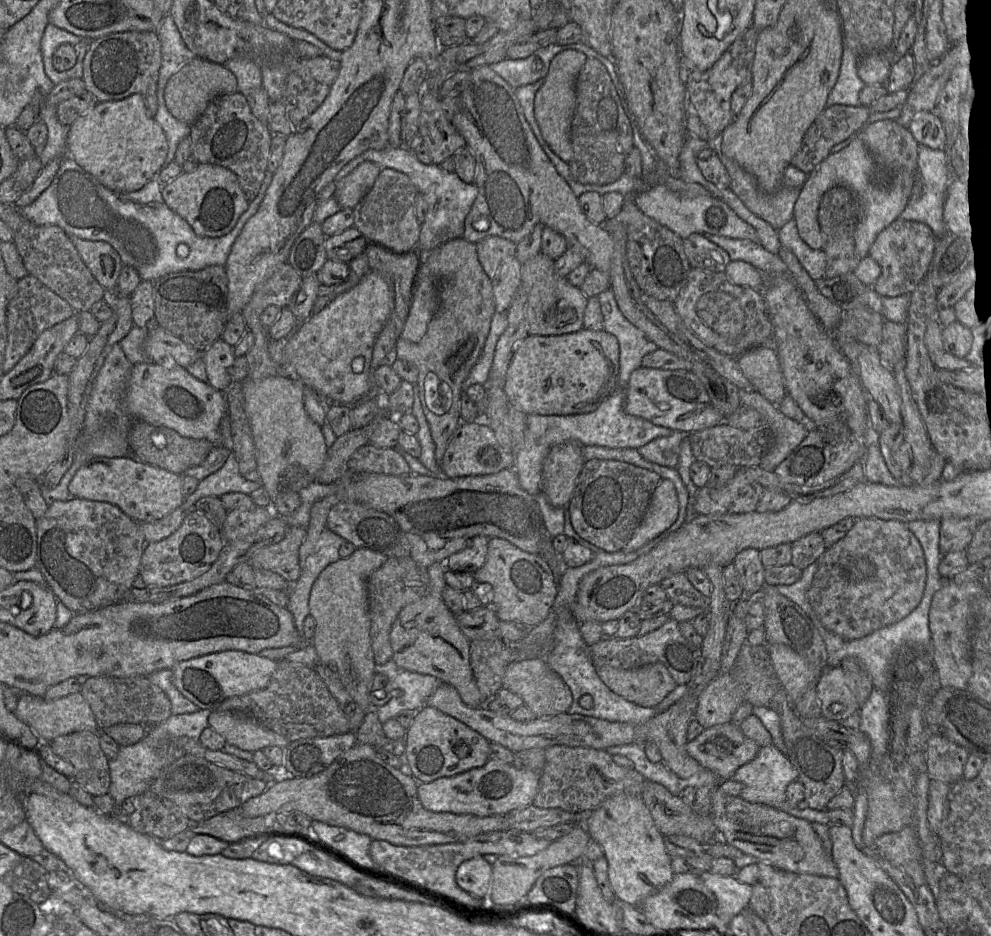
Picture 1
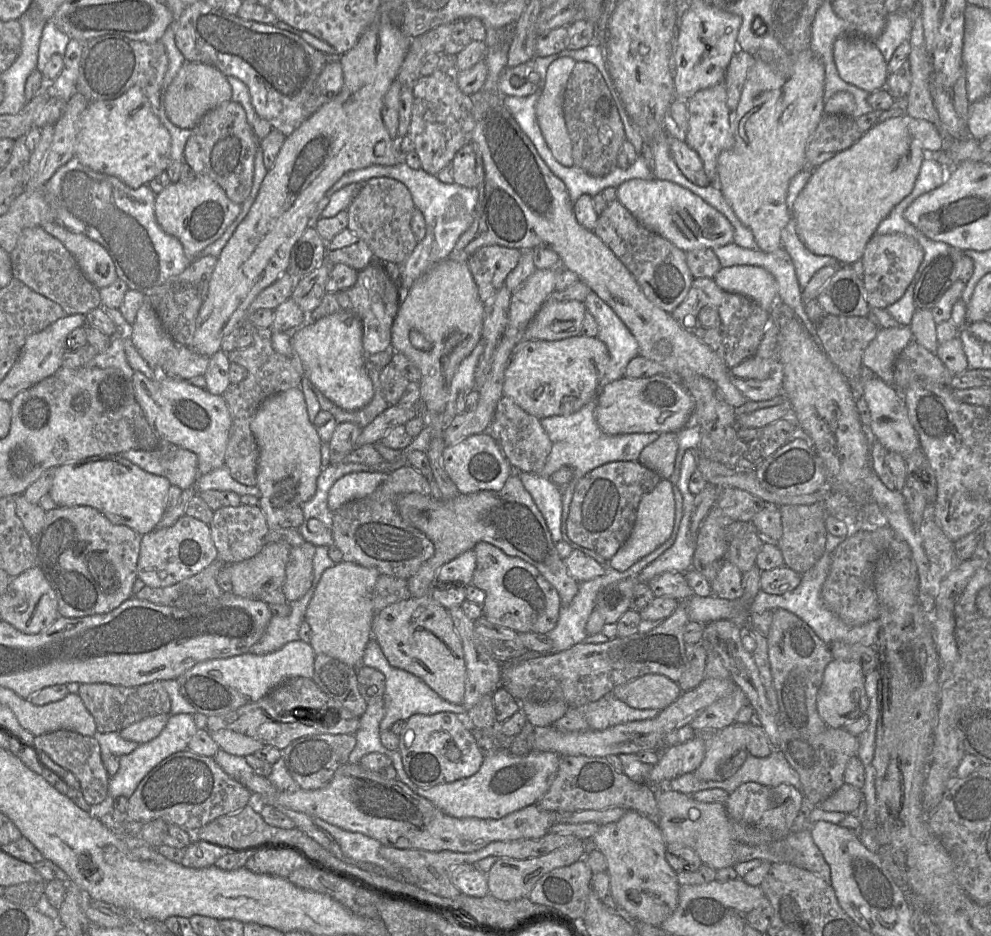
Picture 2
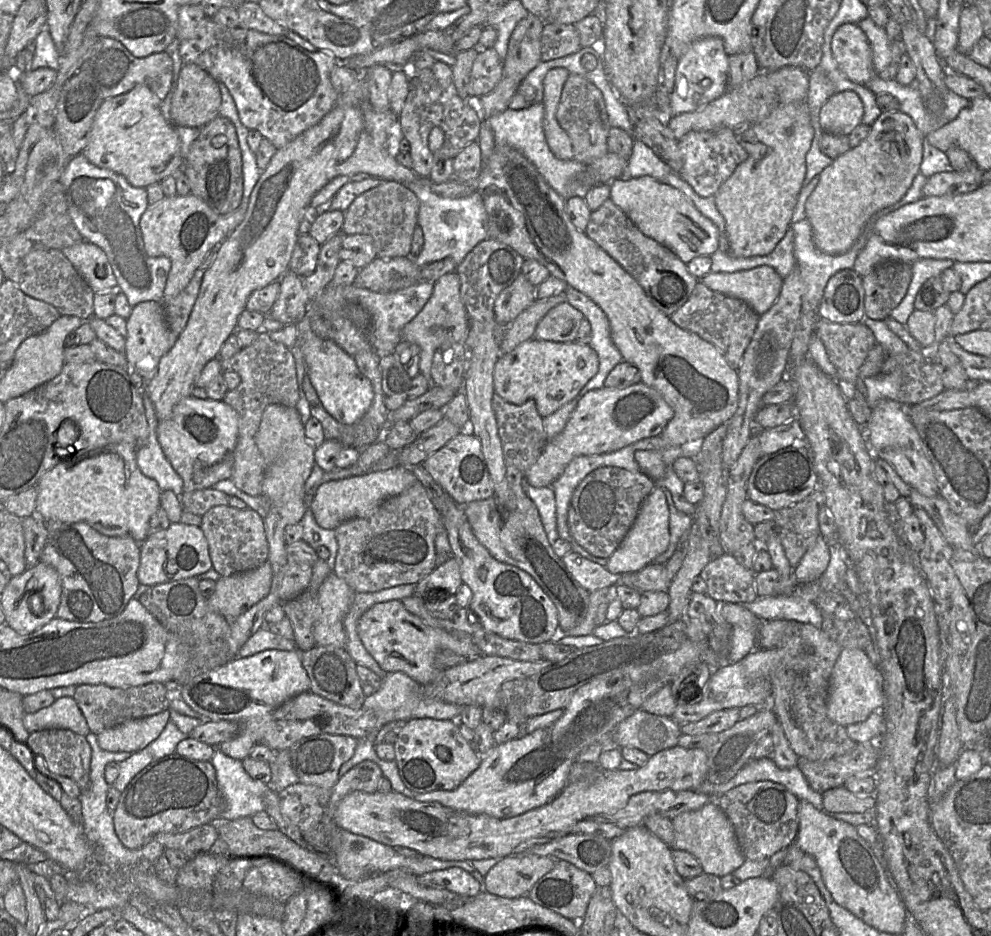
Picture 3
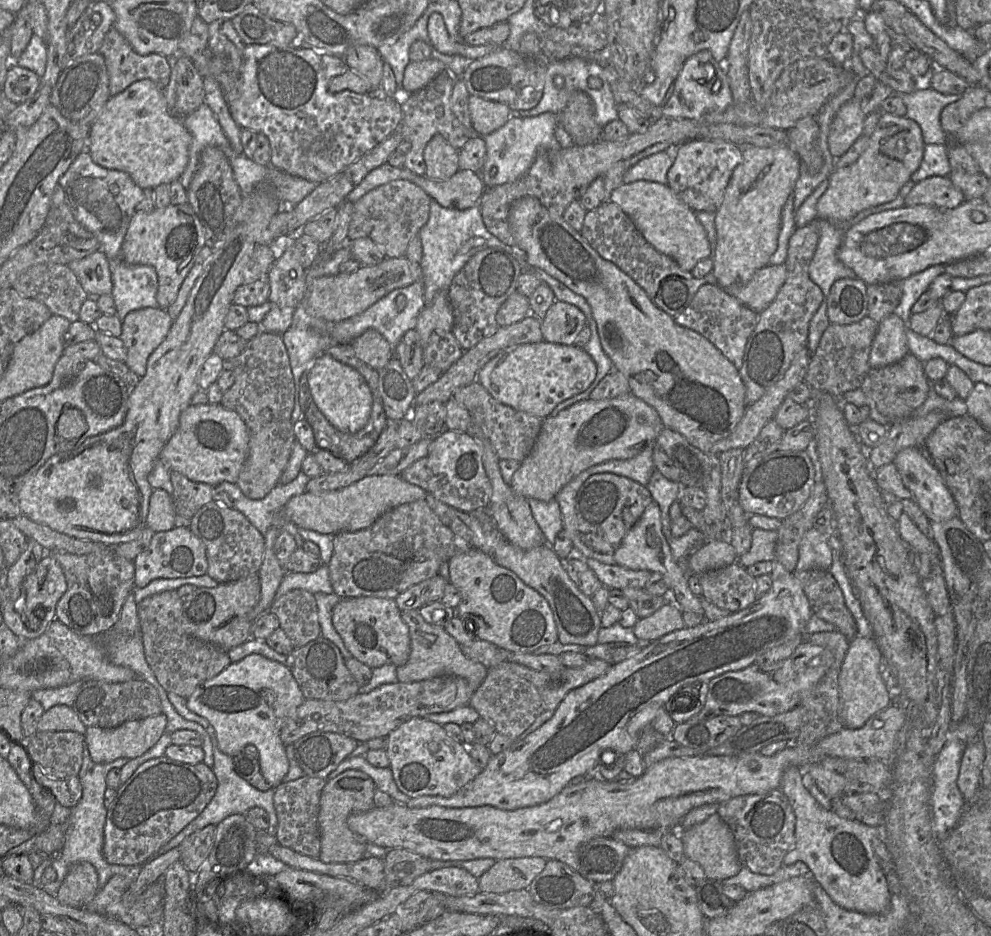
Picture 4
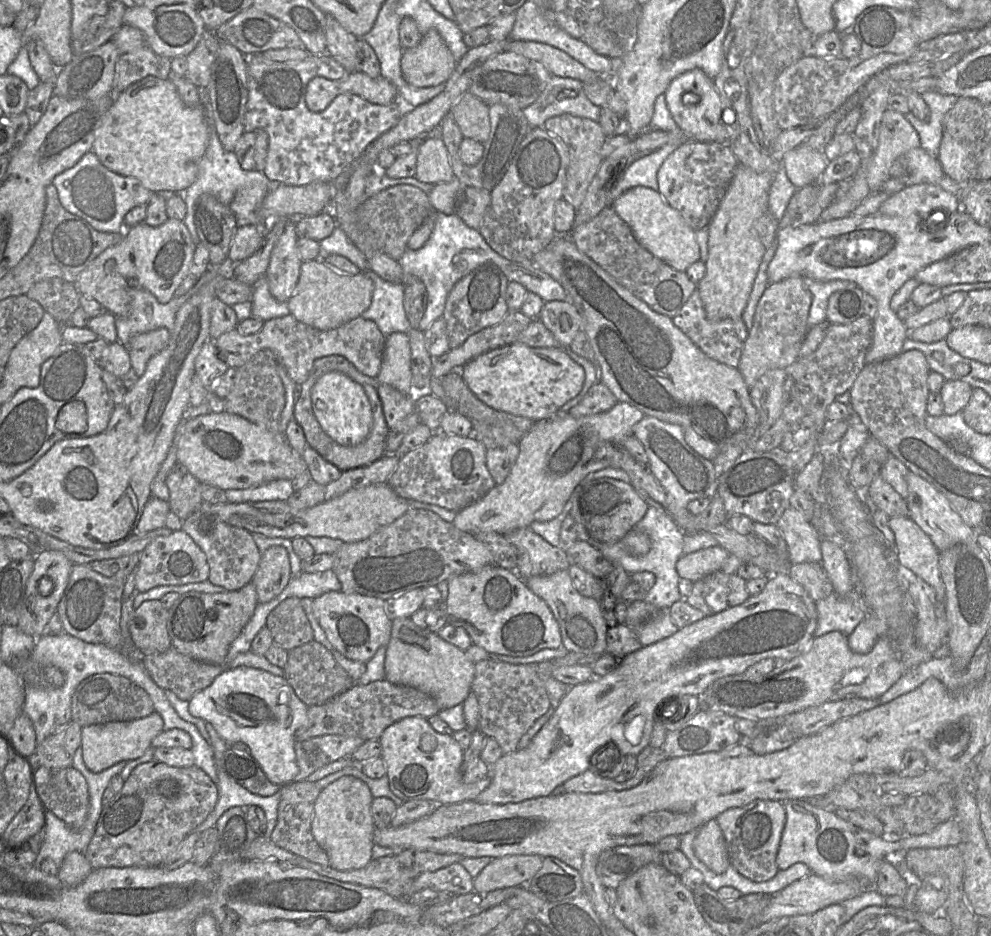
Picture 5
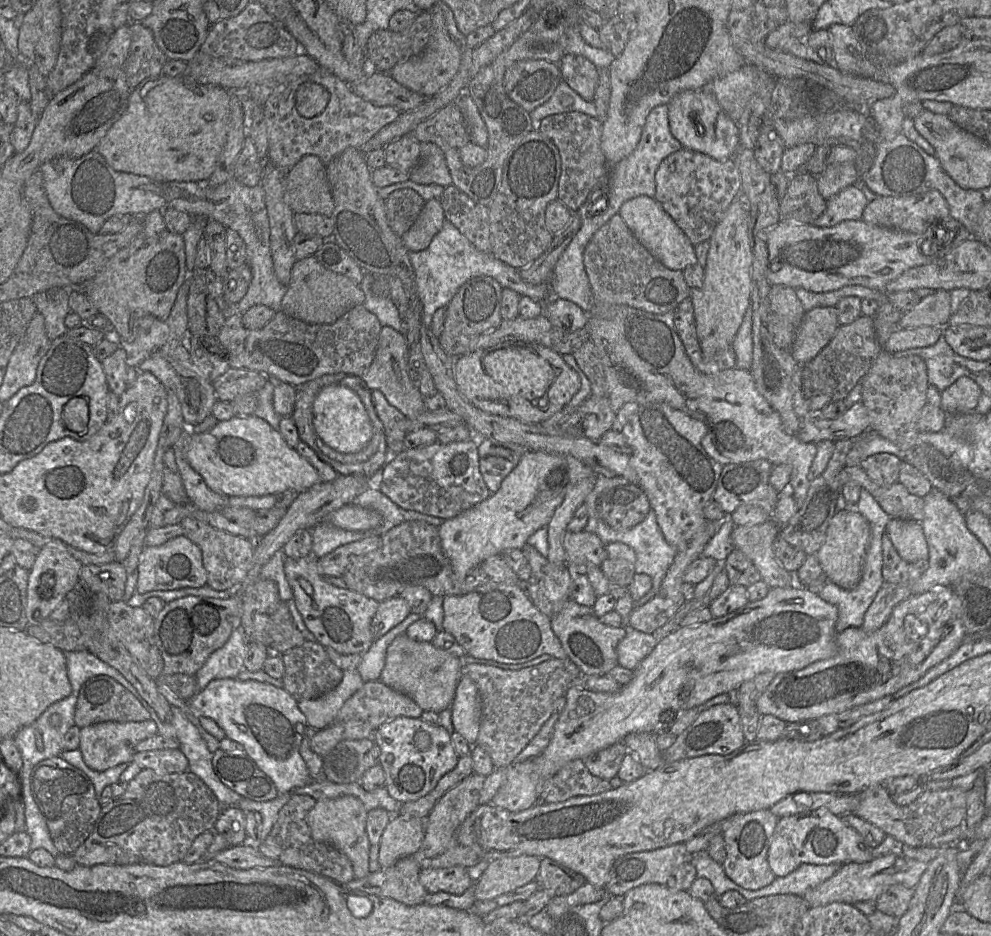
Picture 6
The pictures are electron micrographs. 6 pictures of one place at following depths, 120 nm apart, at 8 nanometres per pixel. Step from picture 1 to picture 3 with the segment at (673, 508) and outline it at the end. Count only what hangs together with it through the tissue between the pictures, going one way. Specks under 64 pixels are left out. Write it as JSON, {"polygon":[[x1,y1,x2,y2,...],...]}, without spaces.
{"polygon":[[656,486,643,501,636,520,621,544,607,559,607,570,613,574,621,575,638,572,652,564,656,557,666,551,670,543,669,515,664,489,661,486]]}

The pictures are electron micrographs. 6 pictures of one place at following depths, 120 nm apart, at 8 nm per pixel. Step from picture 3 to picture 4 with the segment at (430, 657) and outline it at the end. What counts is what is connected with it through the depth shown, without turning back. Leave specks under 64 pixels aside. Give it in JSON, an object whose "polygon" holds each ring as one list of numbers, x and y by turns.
{"polygon":[[379,597,342,598,332,610,332,624,352,656,370,668,392,663,404,665,410,655,409,627,402,620,395,599]]}

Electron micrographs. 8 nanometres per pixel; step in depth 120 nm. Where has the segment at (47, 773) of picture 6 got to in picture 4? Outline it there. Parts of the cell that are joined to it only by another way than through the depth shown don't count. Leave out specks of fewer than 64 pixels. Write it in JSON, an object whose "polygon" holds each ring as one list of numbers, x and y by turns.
{"polygon":[[38,764,35,766,34,774,36,781,53,794,58,804,72,809,82,798,83,788,78,776,54,779,49,777]]}

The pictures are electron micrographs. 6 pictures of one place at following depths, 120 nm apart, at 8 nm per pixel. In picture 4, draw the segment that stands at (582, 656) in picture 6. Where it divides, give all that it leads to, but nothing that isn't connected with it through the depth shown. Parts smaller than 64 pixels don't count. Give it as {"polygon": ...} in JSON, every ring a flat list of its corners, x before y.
{"polygon":[[507,540,493,552,493,561,511,570,528,587,542,595,550,605,558,632,558,641,563,645,578,644,587,647,598,644,601,615,592,598,583,594,569,577,565,562,557,556,552,546,544,544,530,550,520,549]]}

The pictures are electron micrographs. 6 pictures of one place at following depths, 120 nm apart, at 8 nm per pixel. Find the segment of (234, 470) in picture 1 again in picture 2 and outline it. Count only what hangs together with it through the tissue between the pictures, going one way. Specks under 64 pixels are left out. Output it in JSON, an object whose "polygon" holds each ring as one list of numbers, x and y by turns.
{"polygon":[[227,467,215,469,212,472,201,475,195,483,196,495,209,490,234,492,239,496,252,495,260,499,260,490,255,486,246,486,234,480]]}

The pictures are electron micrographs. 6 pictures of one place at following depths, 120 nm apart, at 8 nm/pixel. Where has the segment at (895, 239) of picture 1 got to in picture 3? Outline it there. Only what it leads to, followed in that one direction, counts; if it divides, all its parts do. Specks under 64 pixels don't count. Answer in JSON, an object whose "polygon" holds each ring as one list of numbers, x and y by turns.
{"polygon":[[896,260,883,261,863,277,865,317,882,321,898,307,912,279,912,264]]}

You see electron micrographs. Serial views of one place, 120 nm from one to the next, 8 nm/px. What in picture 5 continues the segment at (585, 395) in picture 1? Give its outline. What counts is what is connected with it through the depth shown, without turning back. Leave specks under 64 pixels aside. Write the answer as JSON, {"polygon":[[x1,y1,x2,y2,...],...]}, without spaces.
{"polygon":[[513,343,470,360,460,369,460,375,470,391,487,406,536,422,556,415,559,408,575,398,584,386,585,370,569,357,565,349]]}

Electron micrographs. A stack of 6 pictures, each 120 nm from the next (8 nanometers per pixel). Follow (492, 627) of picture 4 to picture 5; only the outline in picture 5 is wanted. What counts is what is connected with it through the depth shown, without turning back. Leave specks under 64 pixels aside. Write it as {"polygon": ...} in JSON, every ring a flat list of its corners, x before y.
{"polygon":[[488,565,477,572,453,576,448,580,448,595,445,601,447,624,462,627,468,633,472,644,498,655,524,657,543,649,557,649,561,646,558,624,547,604,530,591,515,571,497,565]]}

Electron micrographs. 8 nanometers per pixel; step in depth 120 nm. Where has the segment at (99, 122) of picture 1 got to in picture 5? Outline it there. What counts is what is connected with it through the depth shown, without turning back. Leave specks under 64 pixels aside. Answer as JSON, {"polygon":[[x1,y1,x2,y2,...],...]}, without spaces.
{"polygon":[[147,76,115,94,112,105,96,130,91,152,110,171,137,178,153,193,183,193,197,178,198,165,206,151,210,131,211,125,203,105,185,105,169,79]]}

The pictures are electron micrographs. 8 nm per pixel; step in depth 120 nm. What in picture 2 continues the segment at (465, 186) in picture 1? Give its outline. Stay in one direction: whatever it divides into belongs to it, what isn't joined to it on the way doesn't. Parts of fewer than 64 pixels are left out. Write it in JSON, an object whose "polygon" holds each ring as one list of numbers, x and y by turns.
{"polygon":[[404,161,393,166,372,165,366,168,346,172,325,193,331,197,336,191,351,183,366,183,377,177,387,177,403,183,409,190,414,207,419,209,425,220,425,236,417,242,410,256,398,266,390,266,395,270,395,280,402,287,412,286,423,274,435,264,448,258,460,236,471,226,478,202,478,190,466,188,457,183,446,184,436,176,428,174,423,169,412,169]]}

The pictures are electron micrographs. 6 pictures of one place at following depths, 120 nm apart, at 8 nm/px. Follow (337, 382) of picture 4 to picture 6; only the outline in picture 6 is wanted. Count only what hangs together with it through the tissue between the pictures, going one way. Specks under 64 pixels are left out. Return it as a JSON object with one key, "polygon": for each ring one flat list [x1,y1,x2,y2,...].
{"polygon":[[339,384,324,387,316,396,313,424,319,438,342,455,361,452,373,437,373,426,361,399,352,389]]}

